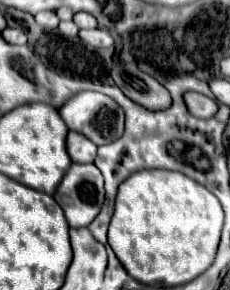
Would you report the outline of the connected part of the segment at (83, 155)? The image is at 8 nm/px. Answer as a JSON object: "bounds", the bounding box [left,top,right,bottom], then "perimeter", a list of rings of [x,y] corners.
{"bounds":[68,133,96,163],"perimeter":[[[68,133],[68,155],[72,159],[72,163],[92,163],[96,157],[96,145],[86,141],[86,137],[82,137],[82,133]]]}

